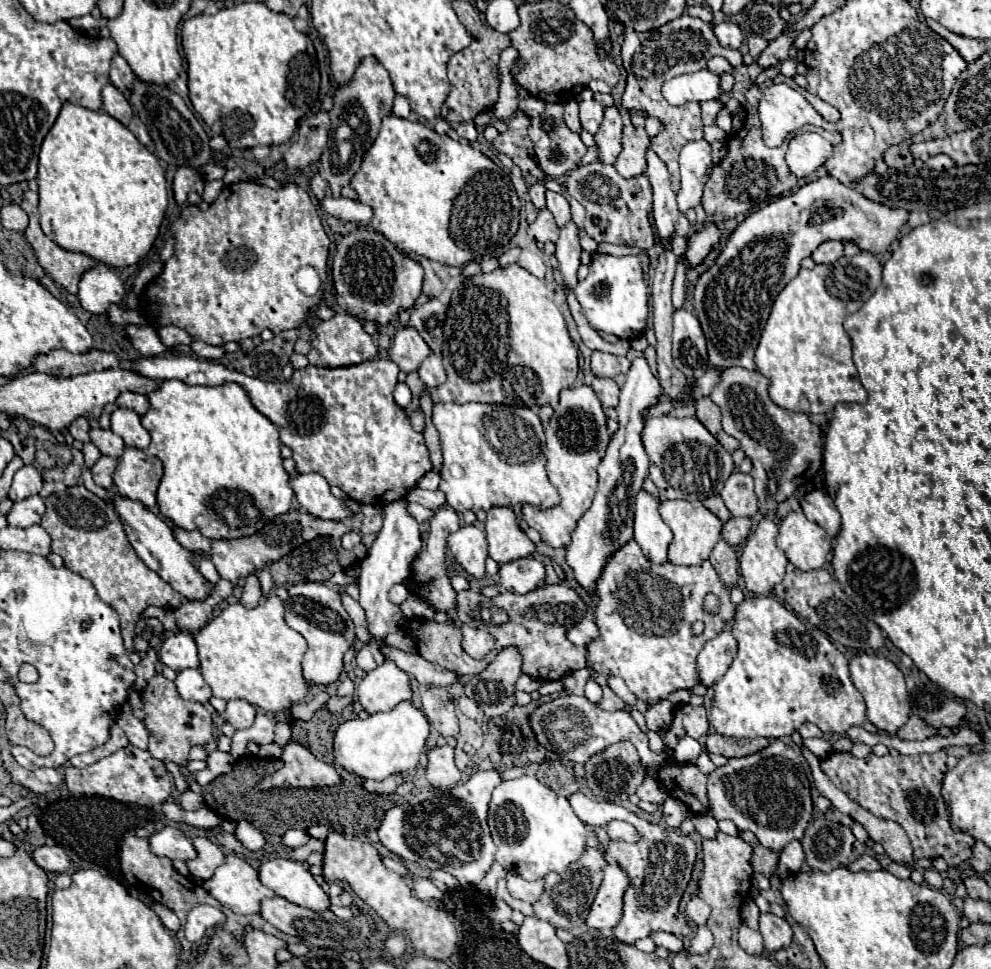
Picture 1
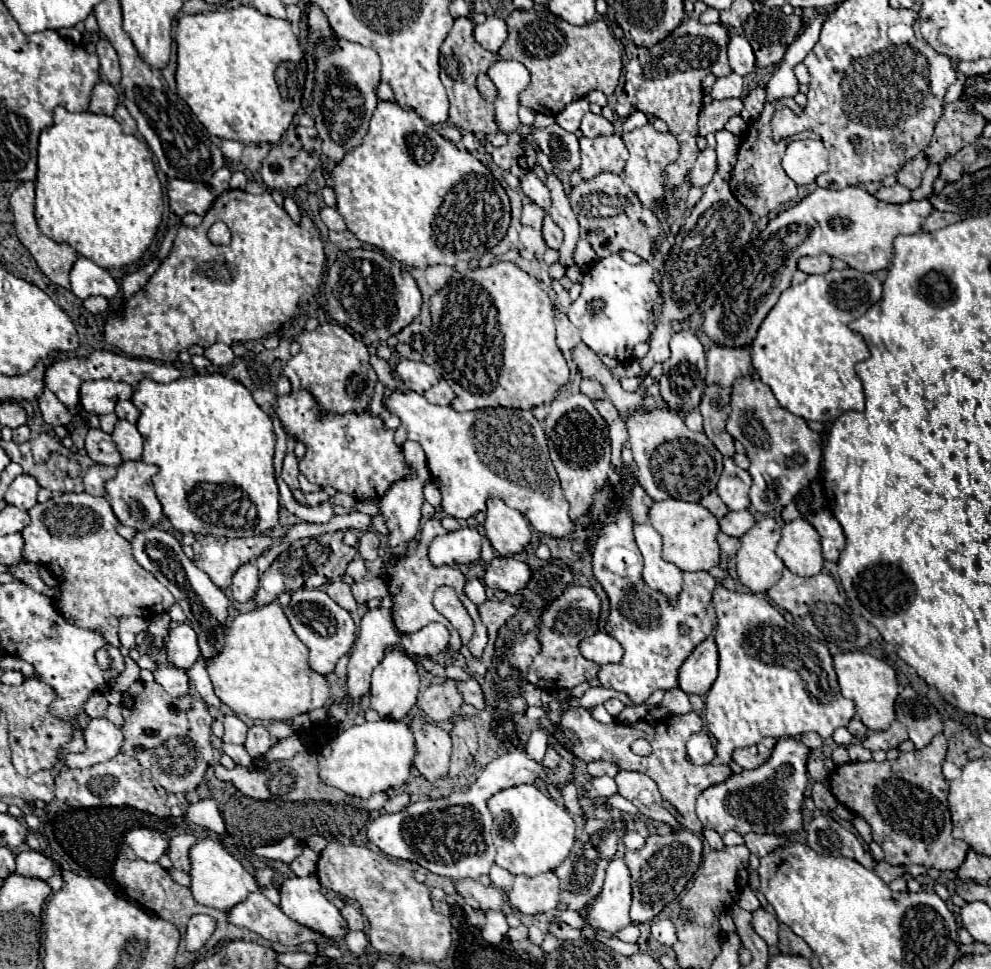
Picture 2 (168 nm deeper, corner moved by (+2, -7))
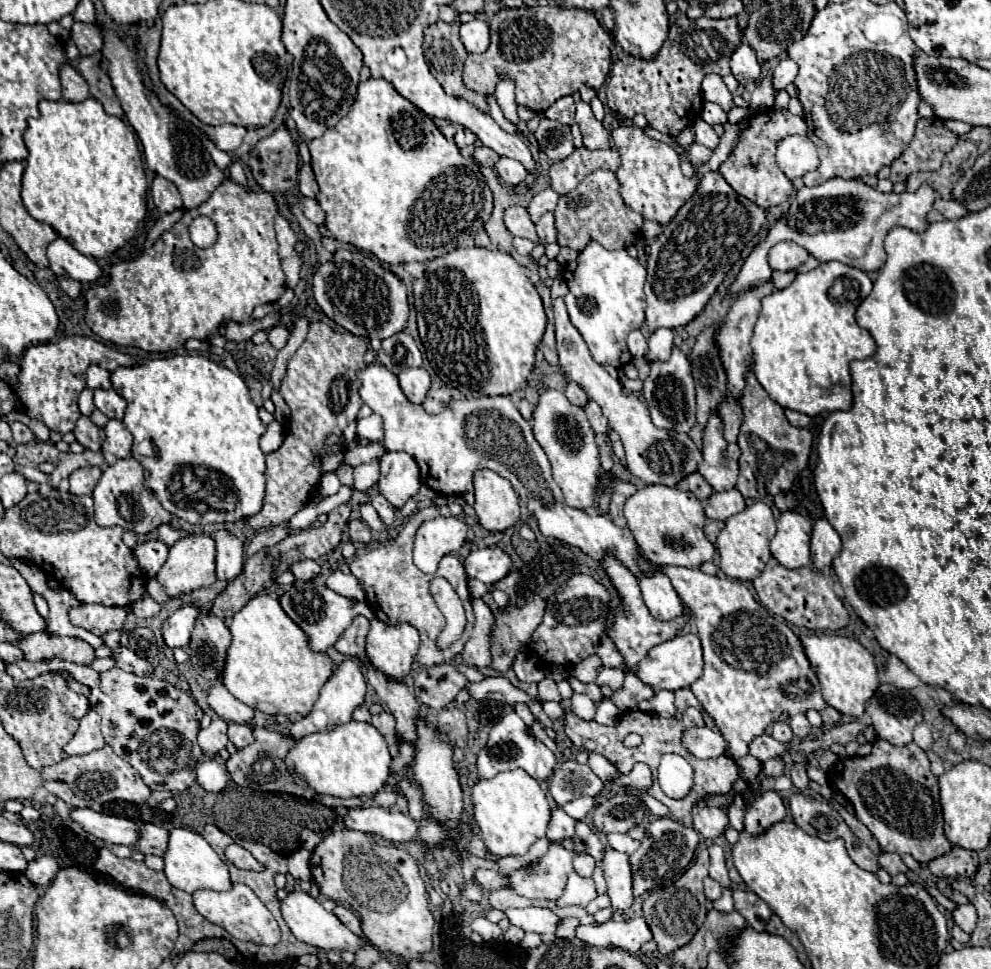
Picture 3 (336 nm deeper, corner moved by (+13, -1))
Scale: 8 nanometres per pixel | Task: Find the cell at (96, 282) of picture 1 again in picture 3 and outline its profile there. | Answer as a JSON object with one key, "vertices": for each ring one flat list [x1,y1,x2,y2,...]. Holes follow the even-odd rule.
{"vertices":[[58,236,48,246,48,260,50,260,50,268,56,276,74,278,82,284,92,284,102,274,100,266,92,258,74,250,62,236]]}

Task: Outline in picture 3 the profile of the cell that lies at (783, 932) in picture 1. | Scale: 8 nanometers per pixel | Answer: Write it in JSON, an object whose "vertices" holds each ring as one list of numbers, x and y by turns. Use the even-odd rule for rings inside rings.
{"vertices":[[734,890,734,902,736,902,736,910,746,918,746,922,762,932,766,928,766,922,772,916,772,910,768,908,768,904,758,898,754,892,746,892,746,890]]}

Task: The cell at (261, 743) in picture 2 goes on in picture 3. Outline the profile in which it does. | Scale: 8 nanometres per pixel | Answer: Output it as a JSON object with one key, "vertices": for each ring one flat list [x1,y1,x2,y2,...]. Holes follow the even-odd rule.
{"vertices":[[230,722,228,726,228,738,236,748,244,748,250,742,254,742,254,734,252,734,252,726,250,724,234,724]]}

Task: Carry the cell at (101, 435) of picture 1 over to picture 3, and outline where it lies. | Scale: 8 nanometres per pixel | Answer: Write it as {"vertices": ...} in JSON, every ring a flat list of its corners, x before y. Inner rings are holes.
{"vertices":[[86,416,78,418,76,428,74,428,74,436,86,450,94,450,94,452,102,450,102,442,104,442,102,428,92,424,90,418,86,418]]}

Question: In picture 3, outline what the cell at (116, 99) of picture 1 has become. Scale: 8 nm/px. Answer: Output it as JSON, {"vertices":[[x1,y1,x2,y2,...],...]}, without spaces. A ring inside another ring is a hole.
{"vertices":[[62,66,60,70,60,80,62,80,62,96,68,102,82,102,90,96,90,86,88,82,70,66]]}

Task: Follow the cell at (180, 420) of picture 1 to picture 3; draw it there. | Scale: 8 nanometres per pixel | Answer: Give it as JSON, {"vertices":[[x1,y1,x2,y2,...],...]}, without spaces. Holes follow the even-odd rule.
{"vertices":[[192,354,148,360,134,368,118,368,110,380,112,388,128,402,124,424,134,436,132,456,144,466,144,486,170,514,192,526,210,526,236,524,262,510,266,466,258,442,266,428,258,416,258,408,250,400,248,386,238,374,204,356],[144,440,152,444,152,456,138,454,138,446]]}

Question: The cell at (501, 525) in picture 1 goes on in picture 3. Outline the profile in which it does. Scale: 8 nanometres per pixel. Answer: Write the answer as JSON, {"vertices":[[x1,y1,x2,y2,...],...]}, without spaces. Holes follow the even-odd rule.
{"vertices":[[490,470,474,474,474,510,482,528,490,532,504,532,520,520,518,496,510,482]]}

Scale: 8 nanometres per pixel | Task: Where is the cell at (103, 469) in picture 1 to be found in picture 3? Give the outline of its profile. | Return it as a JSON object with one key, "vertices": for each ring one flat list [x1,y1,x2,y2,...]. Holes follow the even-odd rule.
{"vertices":[[98,466,80,468,70,476,70,492,72,494,92,494,96,482,100,480,102,470]]}

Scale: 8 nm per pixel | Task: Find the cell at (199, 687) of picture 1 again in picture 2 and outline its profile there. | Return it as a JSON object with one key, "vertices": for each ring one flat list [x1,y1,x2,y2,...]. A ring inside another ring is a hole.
{"vertices":[[157,662,157,668,153,670,155,682,161,684,165,688,165,692,169,692,171,696,185,696,189,694,189,678,183,670]]}

